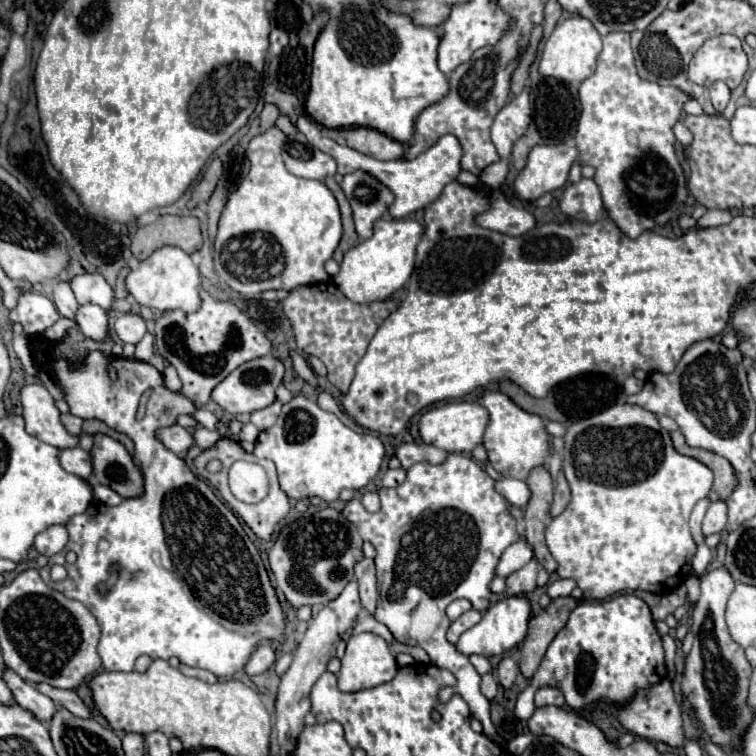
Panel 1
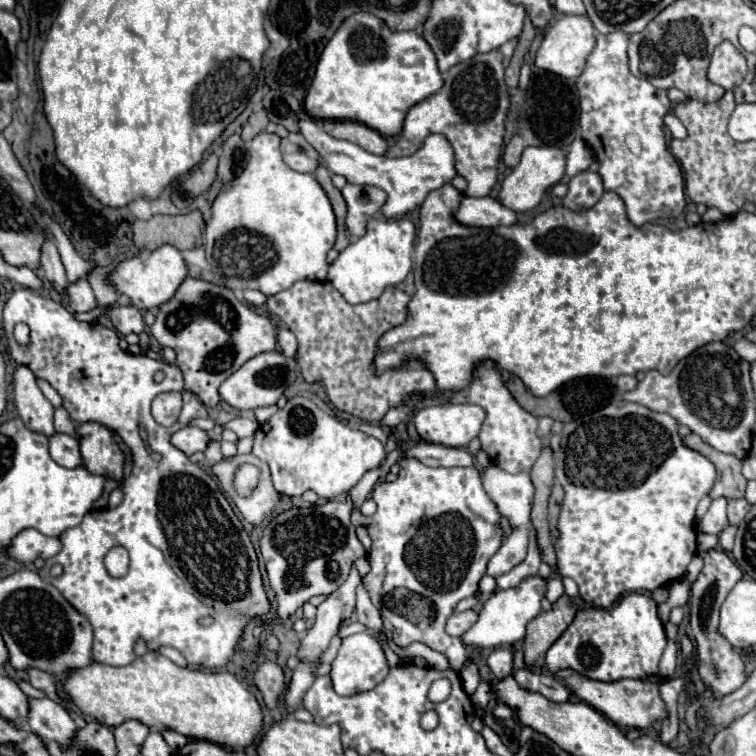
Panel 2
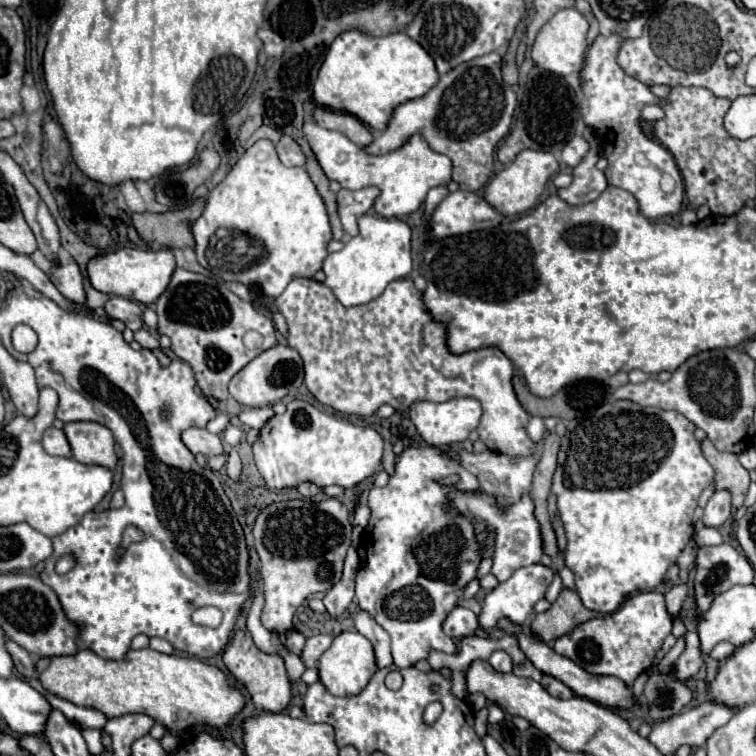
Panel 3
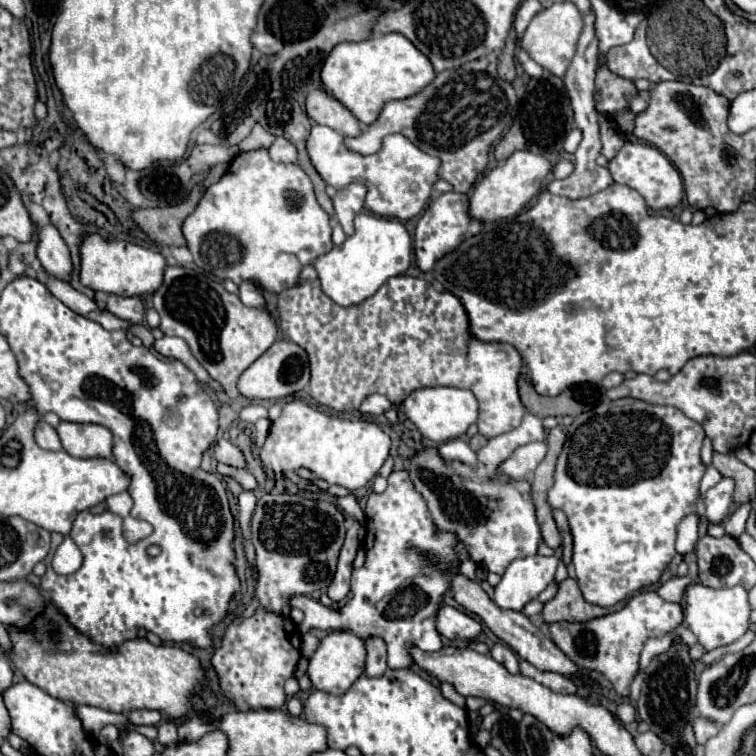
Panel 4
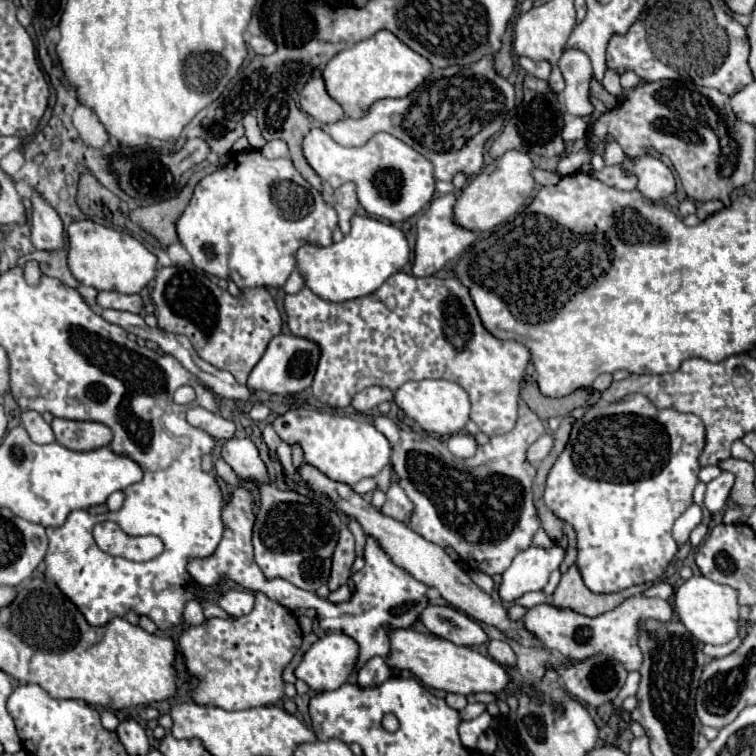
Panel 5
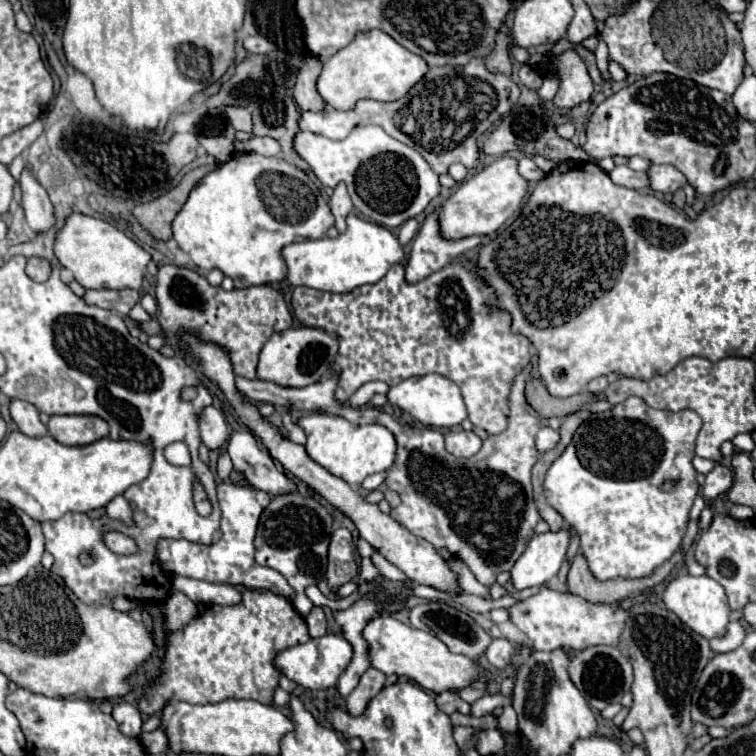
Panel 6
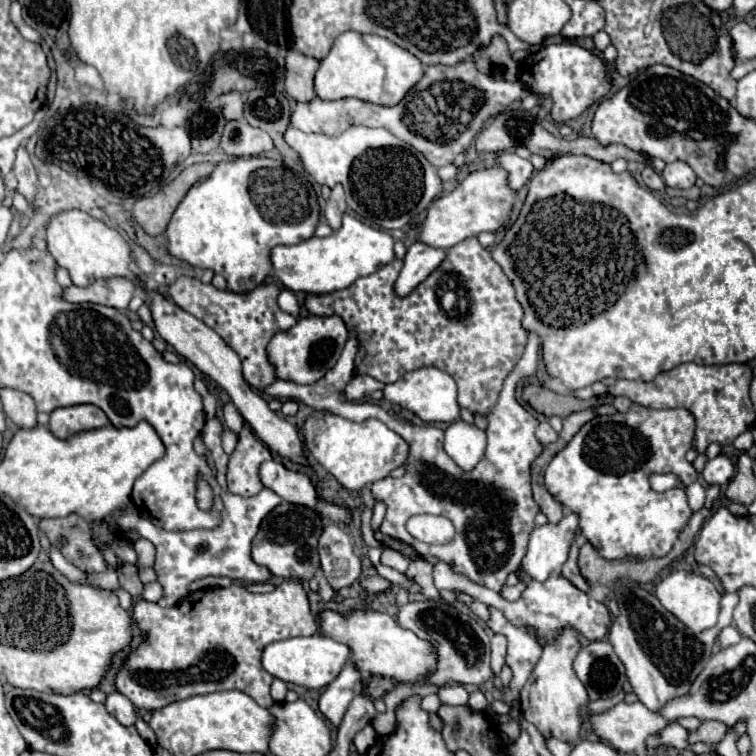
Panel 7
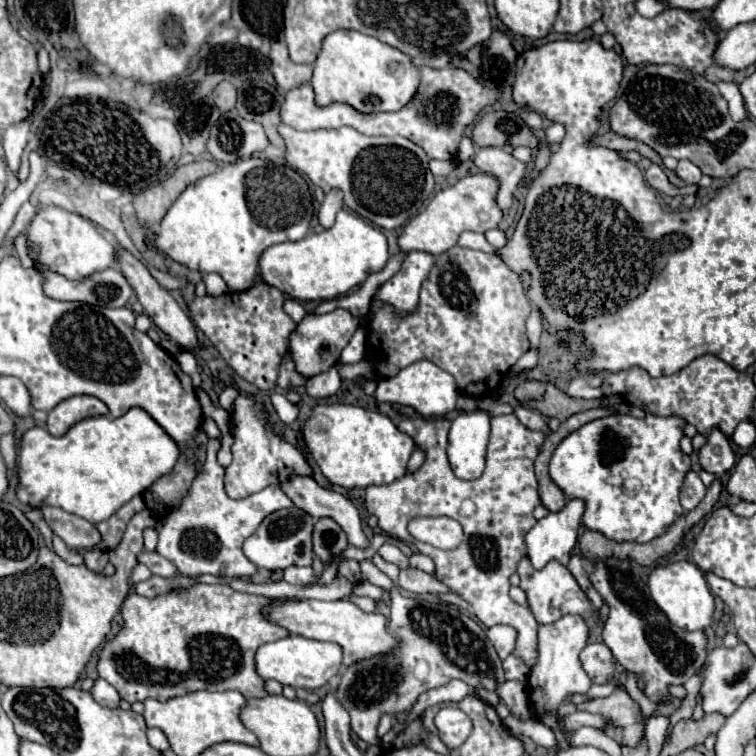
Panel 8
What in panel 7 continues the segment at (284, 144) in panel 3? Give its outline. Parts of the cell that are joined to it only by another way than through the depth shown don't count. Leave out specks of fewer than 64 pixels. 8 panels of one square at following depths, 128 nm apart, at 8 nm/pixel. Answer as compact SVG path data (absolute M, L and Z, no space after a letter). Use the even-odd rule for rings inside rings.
M244 118L228 120L222 130L220 148L228 156L258 156L272 150L272 138L264 130L252 128Z

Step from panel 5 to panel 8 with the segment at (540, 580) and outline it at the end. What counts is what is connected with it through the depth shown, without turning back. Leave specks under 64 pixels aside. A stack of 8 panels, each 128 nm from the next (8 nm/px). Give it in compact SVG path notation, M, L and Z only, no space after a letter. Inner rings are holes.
M572 498L560 512L550 512L534 524L534 528L526 534L528 558L532 560L534 568L542 568L552 558L568 558L578 538L582 514L584 500Z

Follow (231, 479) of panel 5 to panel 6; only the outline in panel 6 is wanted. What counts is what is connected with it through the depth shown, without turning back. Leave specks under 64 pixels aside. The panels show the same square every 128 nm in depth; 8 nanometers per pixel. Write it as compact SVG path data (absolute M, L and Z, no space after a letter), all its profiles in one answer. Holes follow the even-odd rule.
M222 452L220 458L218 458L218 476L222 480L228 480L230 472L232 472L232 460L230 460L230 456L226 452Z

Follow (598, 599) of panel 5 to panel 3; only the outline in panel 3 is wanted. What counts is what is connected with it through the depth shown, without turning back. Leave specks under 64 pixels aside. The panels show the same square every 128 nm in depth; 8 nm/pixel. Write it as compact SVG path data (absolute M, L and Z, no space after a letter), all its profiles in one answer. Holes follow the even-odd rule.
M564 588L560 592L558 600L550 606L550 610L546 610L544 614L536 614L530 628L544 642L552 644L552 640L556 640L558 636L564 636L564 634L572 632L572 628L576 628L578 624L588 622L596 616L598 616L596 612L584 608L580 596L574 590Z

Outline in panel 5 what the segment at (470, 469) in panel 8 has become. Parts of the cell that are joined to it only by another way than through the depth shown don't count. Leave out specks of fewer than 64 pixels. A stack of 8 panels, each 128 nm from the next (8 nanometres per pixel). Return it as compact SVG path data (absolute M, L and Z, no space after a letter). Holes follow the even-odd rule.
M458 432L458 434L448 436L446 446L448 446L450 452L454 452L454 454L460 456L460 458L470 458L470 456L474 456L474 454L476 454L476 448L478 448L474 436L472 436L472 434L464 434L464 432Z

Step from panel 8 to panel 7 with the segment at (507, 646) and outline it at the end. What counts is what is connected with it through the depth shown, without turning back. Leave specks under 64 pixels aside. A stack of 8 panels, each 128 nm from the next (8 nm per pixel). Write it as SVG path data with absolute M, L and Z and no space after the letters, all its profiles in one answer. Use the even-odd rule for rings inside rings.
M494 634L490 640L491 668L494 670L494 686L502 688L500 682L500 668L504 666L506 658L506 637L502 634Z

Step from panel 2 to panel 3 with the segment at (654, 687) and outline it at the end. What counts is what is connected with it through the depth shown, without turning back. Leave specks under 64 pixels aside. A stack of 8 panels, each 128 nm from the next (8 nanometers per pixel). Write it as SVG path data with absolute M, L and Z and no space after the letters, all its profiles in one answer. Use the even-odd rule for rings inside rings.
M500 618L498 620L498 628L504 632L504 634L510 634L518 640L520 644L520 650L526 654L526 658L544 674L548 676L554 676L558 678L560 682L564 682L566 686L570 686L574 690L574 694L578 696L584 696L592 702L598 702L602 706L608 706L608 708L630 708L632 706L632 690L624 686L624 682L620 682L618 678L612 678L612 676L596 676L596 674L590 674L586 672L584 668L580 668L576 662L568 660L566 656L560 656L558 652L554 652L554 648L550 648L544 640L540 640L540 636L536 636L534 632L530 632L526 626L520 626L520 624L512 624L512 620L508 618Z

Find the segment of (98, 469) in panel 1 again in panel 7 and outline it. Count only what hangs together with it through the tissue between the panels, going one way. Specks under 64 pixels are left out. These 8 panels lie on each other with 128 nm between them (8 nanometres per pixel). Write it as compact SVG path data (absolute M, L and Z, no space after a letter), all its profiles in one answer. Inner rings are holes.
M76 404L76 406L64 406L56 408L50 414L50 432L56 438L68 438L82 430L102 428L108 424L108 416L102 412L102 408L94 404Z

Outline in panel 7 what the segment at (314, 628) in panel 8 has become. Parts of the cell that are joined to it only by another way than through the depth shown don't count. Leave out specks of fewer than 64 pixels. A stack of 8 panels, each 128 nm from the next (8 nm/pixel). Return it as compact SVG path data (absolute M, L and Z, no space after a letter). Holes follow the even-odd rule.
M322 608L318 612L318 632L336 642L342 642L350 648L350 662L370 674L390 676L400 682L422 682L428 672L436 666L436 650L430 642L420 640L414 632L404 630L398 622L382 612L372 610L348 610L348 614L340 614L336 610Z

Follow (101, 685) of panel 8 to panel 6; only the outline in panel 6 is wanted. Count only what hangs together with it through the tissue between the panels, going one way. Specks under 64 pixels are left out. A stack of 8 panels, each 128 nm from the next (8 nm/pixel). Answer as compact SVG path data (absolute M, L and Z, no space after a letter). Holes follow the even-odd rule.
M120 700L120 702L114 704L112 716L118 722L120 732L124 732L126 736L140 738L140 734L142 734L142 718L140 718L140 712L138 712L136 706Z

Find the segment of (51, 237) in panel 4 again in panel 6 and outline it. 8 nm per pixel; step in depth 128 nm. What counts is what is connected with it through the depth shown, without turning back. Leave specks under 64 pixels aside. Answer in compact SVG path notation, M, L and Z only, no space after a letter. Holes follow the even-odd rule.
M26 166L18 180L22 188L22 208L26 212L26 222L34 232L44 232L54 224L52 204L48 200L46 190L42 184L34 178L32 170Z

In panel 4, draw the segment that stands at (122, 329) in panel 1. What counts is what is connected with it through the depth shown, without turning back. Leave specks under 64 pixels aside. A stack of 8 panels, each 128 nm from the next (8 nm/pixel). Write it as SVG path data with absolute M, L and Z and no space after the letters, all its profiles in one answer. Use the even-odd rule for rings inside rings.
M110 294L106 300L106 310L110 310L112 314L124 320L130 320L132 324L144 322L144 304L140 298L124 298L124 296Z

